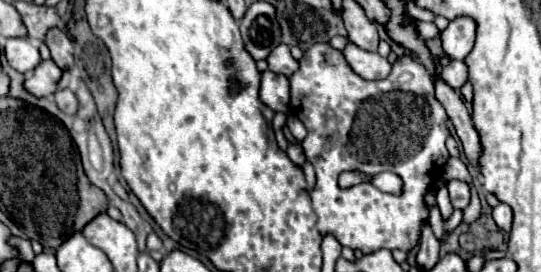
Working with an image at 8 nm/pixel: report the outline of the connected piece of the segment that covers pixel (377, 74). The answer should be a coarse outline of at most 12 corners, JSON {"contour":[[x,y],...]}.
{"contour":[[352,42],[346,60],[364,80],[382,80],[390,64],[380,54]]}

